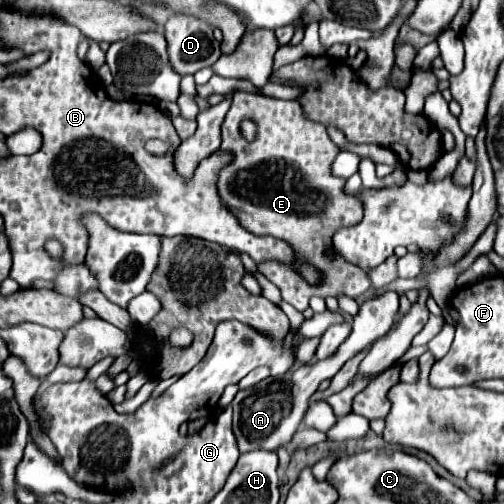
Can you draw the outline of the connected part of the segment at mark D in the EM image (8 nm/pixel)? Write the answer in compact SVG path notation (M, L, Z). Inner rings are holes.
M171 16L165 22L165 38L171 66L181 76L195 74L221 56L211 24L193 16Z

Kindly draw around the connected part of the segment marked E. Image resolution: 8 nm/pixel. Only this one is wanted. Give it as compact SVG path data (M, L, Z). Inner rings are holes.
M235 92L231 110L227 112L225 122L223 122L221 148L235 152L235 160L219 172L217 188L219 188L219 196L233 210L233 214L239 218L239 222L257 236L275 236L275 238L287 240L295 248L295 254L301 260L309 260L313 266L317 266L323 272L323 284L309 286L289 266L273 262L273 260L261 262L259 272L281 290L281 296L285 302L289 302L299 312L303 312L309 306L309 300L313 296L339 298L345 294L355 300L357 296L361 296L363 292L369 290L371 284L369 284L367 274L363 270L359 270L359 266L351 266L351 262L343 262L343 258L337 256L337 250L333 248L333 242L331 242L335 230L343 228L343 226L355 226L363 220L363 202L359 202L359 194L345 192L345 178L331 174L331 164L333 164L335 156L339 154L339 148L331 142L325 126L307 120L301 112L301 106L295 100L275 100L275 98L267 98L267 96L259 96L259 94ZM243 118L251 118L259 126L259 134L255 136L255 142L247 142L243 138L243 132L239 130L239 122L243 122Z

